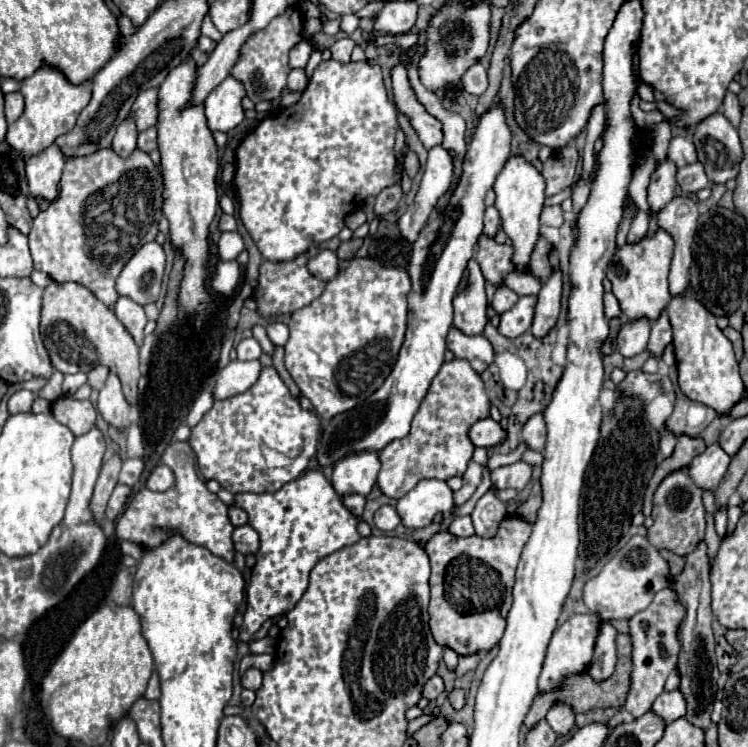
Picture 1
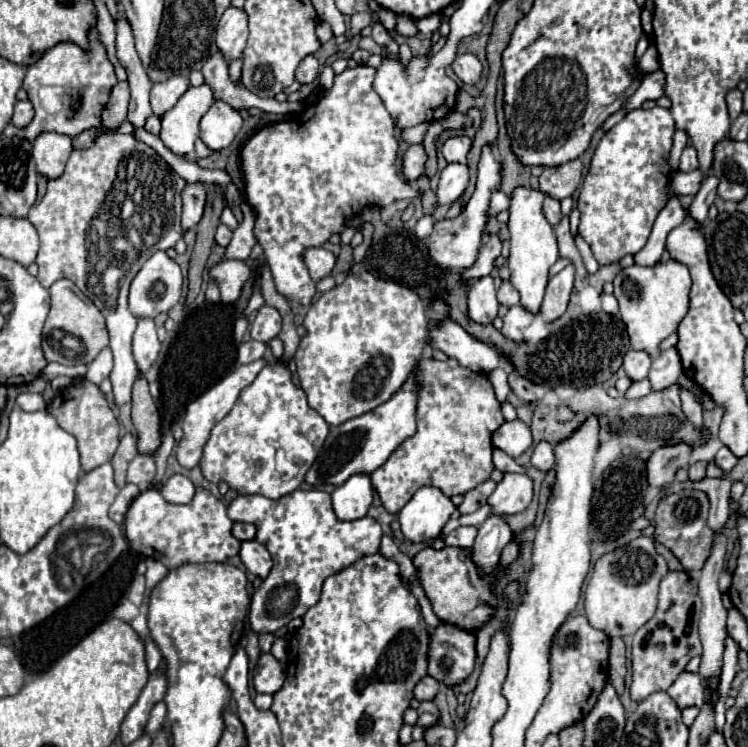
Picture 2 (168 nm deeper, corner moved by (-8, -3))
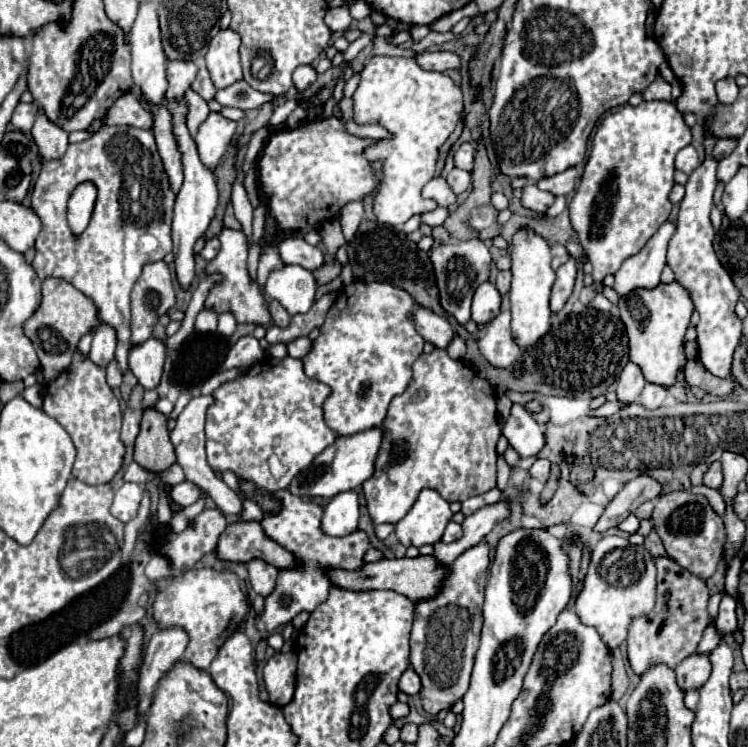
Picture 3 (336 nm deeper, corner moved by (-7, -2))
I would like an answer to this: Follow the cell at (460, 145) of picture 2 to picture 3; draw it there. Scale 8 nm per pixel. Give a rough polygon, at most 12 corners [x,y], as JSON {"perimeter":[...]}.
{"perimeter":[[462,144],[454,162],[462,170],[472,170],[474,146]]}

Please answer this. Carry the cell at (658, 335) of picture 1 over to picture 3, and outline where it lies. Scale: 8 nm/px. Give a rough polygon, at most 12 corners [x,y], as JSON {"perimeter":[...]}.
{"perimeter":[[646,384],[640,404],[646,410],[662,406],[668,390]]}

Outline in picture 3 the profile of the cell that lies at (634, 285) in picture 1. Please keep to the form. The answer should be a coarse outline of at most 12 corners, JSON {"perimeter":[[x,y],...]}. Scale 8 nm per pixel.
{"perimeter":[[678,282],[636,290],[618,308],[630,360],[672,388],[694,312]]}

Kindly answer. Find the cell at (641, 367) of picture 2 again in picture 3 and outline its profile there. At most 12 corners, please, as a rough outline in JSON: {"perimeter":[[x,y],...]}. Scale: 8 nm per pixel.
{"perimeter":[[630,362],[616,380],[622,408],[638,400],[644,384],[640,368]]}

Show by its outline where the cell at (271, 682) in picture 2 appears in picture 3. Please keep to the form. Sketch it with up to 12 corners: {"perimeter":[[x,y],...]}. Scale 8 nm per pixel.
{"perimeter":[[278,652],[264,666],[270,704],[294,698],[296,652]]}

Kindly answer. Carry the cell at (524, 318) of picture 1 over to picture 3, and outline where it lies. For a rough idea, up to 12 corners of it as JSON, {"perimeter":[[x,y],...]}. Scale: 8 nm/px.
{"perimeter":[[500,312],[478,340],[494,368],[512,368],[518,350],[510,312]]}

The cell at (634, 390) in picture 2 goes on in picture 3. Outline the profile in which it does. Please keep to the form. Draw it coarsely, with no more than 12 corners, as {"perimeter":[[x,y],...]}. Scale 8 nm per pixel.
{"perimeter":[[606,402],[600,408],[592,410],[588,416],[608,418],[618,412],[620,406]]}

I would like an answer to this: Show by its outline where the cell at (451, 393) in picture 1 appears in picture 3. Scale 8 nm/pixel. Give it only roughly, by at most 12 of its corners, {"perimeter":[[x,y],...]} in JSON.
{"perimeter":[[442,348],[388,406],[374,524],[496,488],[496,392]]}

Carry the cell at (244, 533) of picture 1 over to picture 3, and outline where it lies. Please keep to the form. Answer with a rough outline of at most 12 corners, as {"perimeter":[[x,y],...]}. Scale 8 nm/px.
{"perimeter":[[260,560],[246,562],[250,584],[262,598],[276,586],[278,570]]}

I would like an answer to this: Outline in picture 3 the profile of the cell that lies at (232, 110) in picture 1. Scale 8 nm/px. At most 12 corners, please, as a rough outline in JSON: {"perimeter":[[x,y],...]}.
{"perimeter":[[210,112],[196,146],[202,164],[216,170],[236,122]]}

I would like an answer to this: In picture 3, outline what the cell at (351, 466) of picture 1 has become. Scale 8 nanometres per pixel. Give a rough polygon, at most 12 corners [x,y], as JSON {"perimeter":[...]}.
{"perimeter":[[342,492],[322,516],[322,532],[348,536],[358,528],[358,494]]}

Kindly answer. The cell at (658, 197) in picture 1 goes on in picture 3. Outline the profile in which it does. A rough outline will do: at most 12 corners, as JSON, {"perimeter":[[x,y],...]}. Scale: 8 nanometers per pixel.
{"perimeter":[[674,222],[620,266],[612,286],[620,298],[660,286]]}

